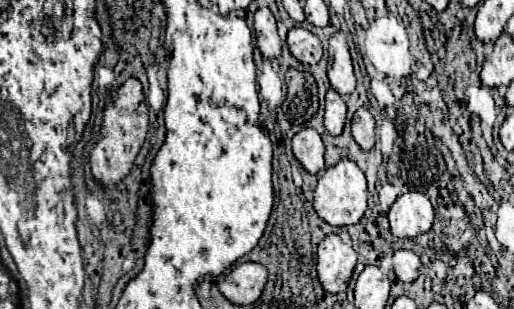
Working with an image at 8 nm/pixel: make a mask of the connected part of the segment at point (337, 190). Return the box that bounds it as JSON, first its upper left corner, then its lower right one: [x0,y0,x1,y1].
[313,159,367,227]

